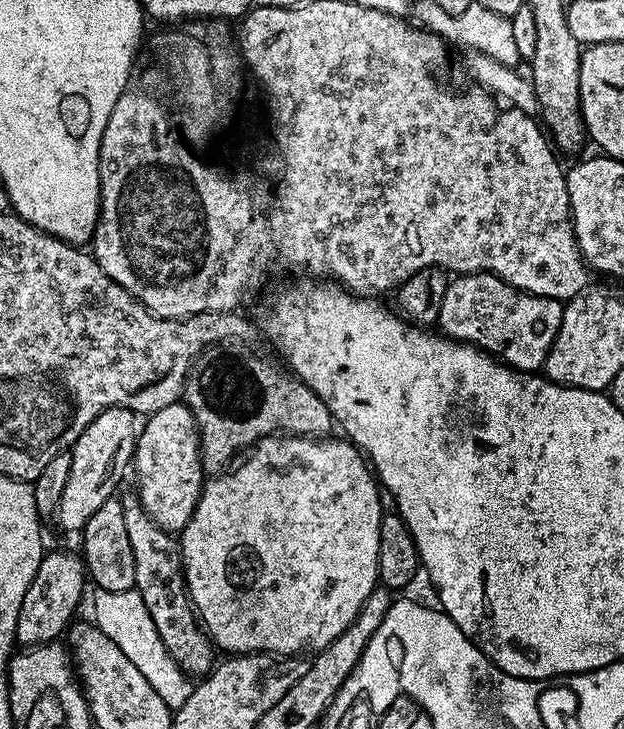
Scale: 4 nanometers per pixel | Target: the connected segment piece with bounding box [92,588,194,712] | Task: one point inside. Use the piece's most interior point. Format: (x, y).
(122, 615)

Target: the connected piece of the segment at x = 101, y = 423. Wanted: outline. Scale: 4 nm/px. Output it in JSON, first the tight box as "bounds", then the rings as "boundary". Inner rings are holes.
{"bounds":[54,408,138,533],"boundary":[[[108,408],[88,423],[86,430],[77,438],[70,451],[70,479],[66,481],[66,490],[56,504],[54,520],[57,520],[68,532],[79,533],[90,522],[90,517],[98,511],[98,506],[113,495],[120,475],[132,463],[132,454],[136,450],[138,420],[129,408]]]}

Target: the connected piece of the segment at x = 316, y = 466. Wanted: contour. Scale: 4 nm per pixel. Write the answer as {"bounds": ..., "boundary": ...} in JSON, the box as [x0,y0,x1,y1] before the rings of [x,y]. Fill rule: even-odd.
{"bounds":[178,434,386,658],"boundary":[[[287,434],[266,436],[256,441],[247,453],[249,456],[245,464],[211,477],[200,492],[198,506],[183,532],[179,533],[178,539],[180,553],[184,559],[184,581],[188,584],[188,597],[191,598],[197,617],[202,621],[213,645],[221,653],[262,652],[281,658],[292,658],[297,654],[320,652],[326,646],[330,646],[330,642],[334,642],[334,638],[338,638],[338,634],[342,634],[342,630],[346,630],[346,626],[350,626],[354,618],[358,618],[366,598],[370,598],[370,594],[377,588],[380,578],[379,528],[386,515],[386,508],[380,505],[380,488],[363,453],[347,439],[338,440],[334,437],[315,438]]]}

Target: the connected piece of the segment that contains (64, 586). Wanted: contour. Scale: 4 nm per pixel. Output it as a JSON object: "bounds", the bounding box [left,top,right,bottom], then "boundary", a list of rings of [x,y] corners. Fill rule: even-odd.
{"bounds":[15,551,86,648],"boundary":[[[49,551],[38,566],[38,574],[34,574],[34,582],[30,582],[30,590],[26,590],[26,598],[22,598],[22,610],[18,610],[15,643],[24,648],[35,648],[38,644],[51,644],[59,641],[69,627],[72,615],[80,604],[80,595],[86,585],[86,569],[83,559],[72,552]]]}

